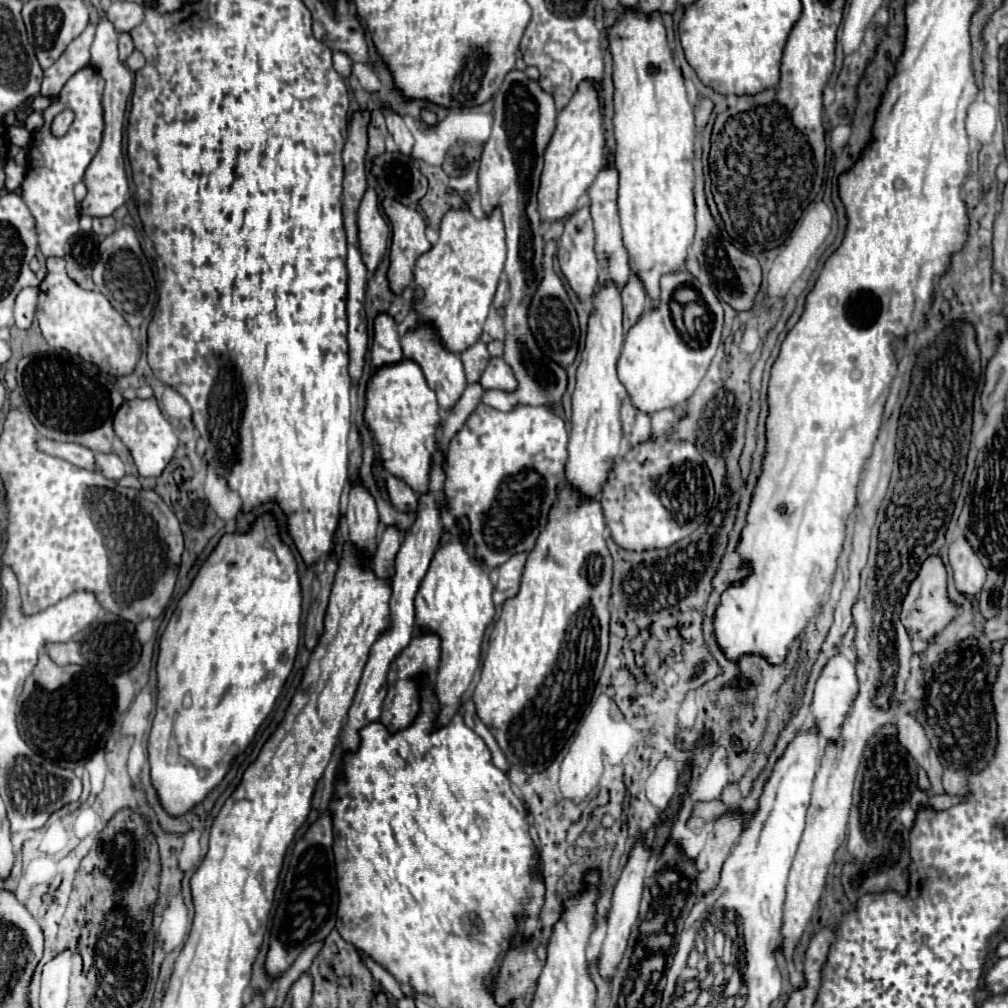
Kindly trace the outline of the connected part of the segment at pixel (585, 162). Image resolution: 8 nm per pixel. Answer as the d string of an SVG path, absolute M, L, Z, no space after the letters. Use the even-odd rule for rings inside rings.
M589 81L579 85L579 91L573 95L569 105L557 115L557 129L545 149L545 165L539 181L537 205L541 221L559 221L571 213L575 213L581 195L593 183L595 175L603 167L603 123L599 115L597 91Z

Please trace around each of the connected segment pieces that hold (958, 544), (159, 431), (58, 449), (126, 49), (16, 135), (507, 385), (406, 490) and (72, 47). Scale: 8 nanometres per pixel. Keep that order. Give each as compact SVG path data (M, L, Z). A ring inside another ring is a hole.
M959 537L949 547L949 563L953 569L955 589L963 595L977 595L985 581L985 567L969 547L965 537Z
M155 397L145 399L145 401L143 399L125 401L119 407L119 411L115 413L113 427L115 427L117 437L131 451L133 461L135 461L141 477L159 477L163 473L163 469L169 465L169 461L173 459L173 453L179 445L179 439L177 439L173 427L171 427L171 423L159 411Z
M41 437L37 441L37 447L53 457L61 457L77 467L83 467L87 471L99 471L95 469L95 453L83 445L77 445L77 443L57 443L57 441L51 441L51 439L45 439Z
M121 33L119 35L119 59L121 61L127 61L127 57L133 53L133 43L131 43L131 37L129 33Z
M9 127L9 141L17 147L27 149L31 145L31 133L25 127Z
M493 357L489 361L479 383L483 389L517 389L515 373L511 373L511 367L503 361L503 357Z
M389 475L387 481L385 481L385 485L387 485L387 493L389 493L391 503L399 511L411 513L411 511L417 509L417 493L407 483L403 483L401 479L397 479L395 475Z
M89 25L77 39L69 43L63 55L49 69L45 69L41 95L57 95L67 83L67 79L89 63L89 49L93 43L93 35L95 27Z

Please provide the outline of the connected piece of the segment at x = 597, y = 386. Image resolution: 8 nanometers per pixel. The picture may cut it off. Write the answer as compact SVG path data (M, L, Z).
M607 281L597 287L593 295L593 307L589 315L589 329L585 339L585 351L577 369L577 385L573 393L573 429L569 435L569 459L565 465L567 483L585 495L599 495L607 473L613 467L613 459L621 453L623 427L619 419L621 401L627 397L623 383L617 377L617 357L623 347L623 301L621 289L615 281Z

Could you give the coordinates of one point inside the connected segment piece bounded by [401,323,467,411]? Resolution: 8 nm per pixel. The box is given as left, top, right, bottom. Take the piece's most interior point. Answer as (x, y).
(443, 370)

